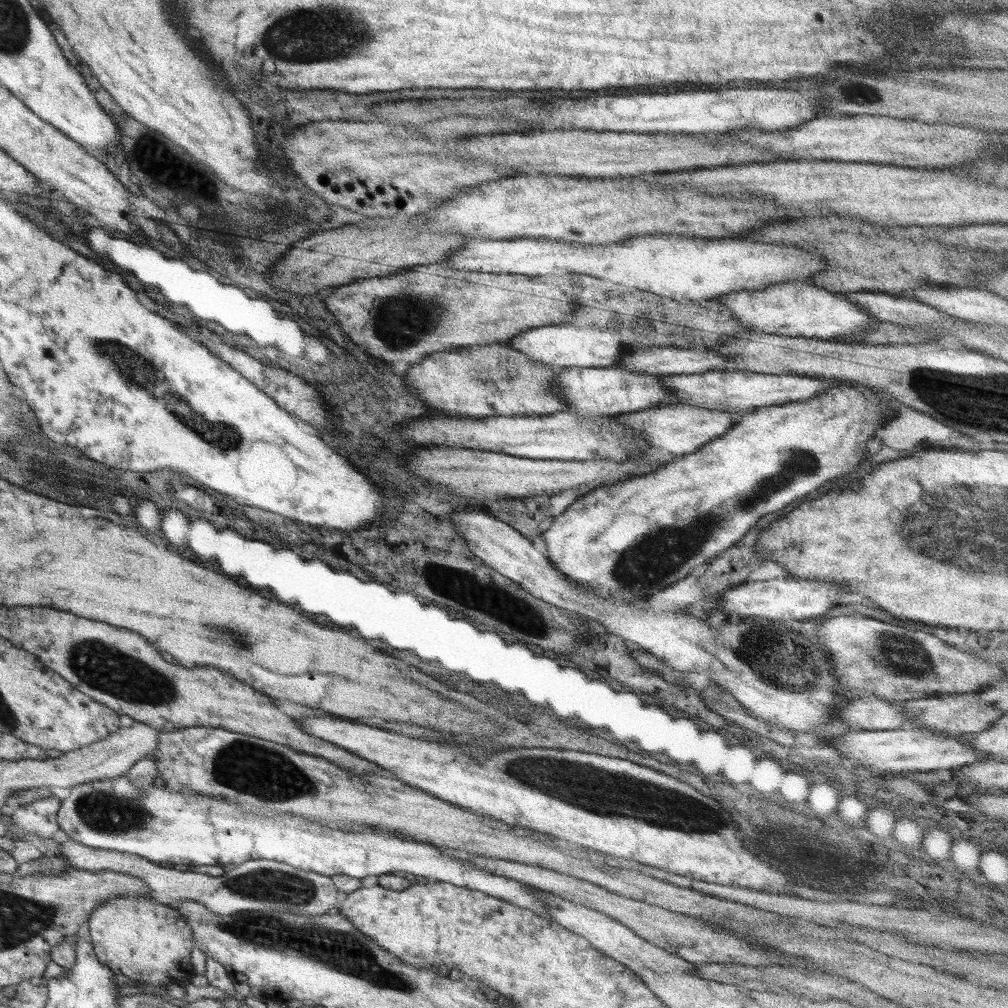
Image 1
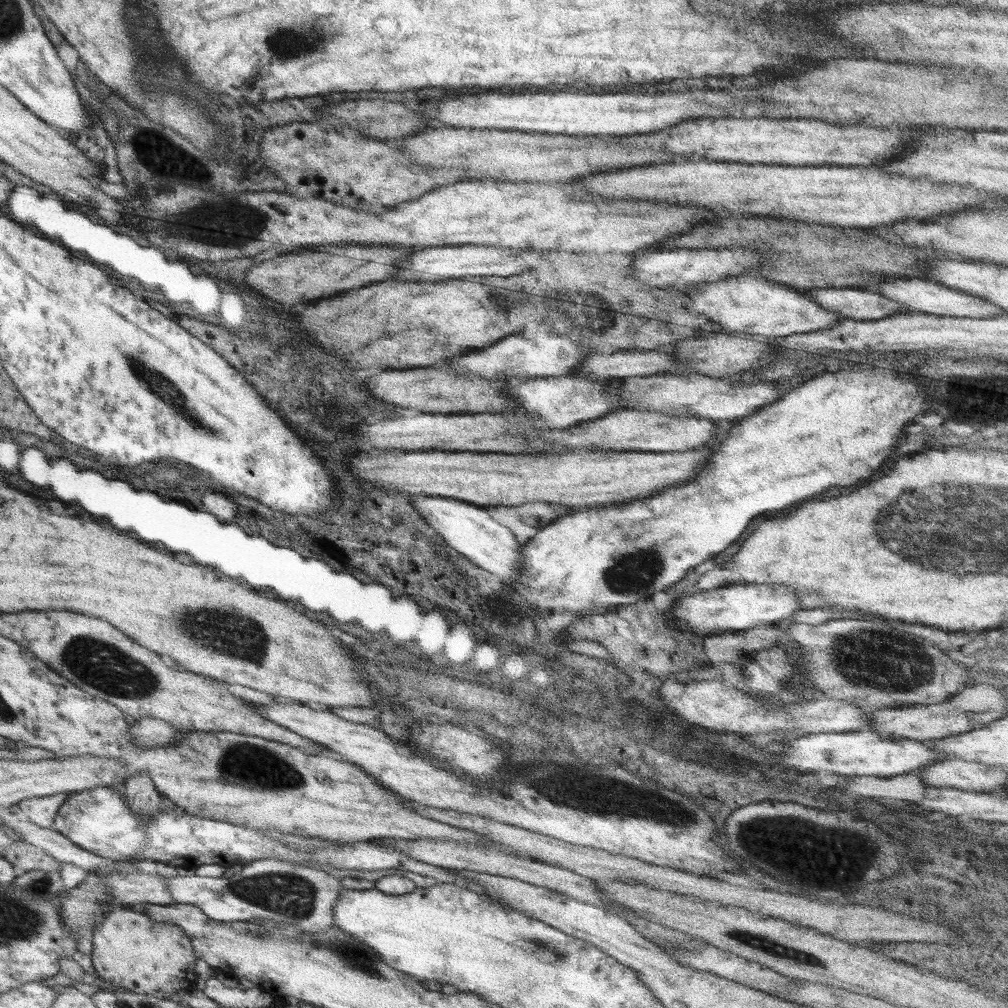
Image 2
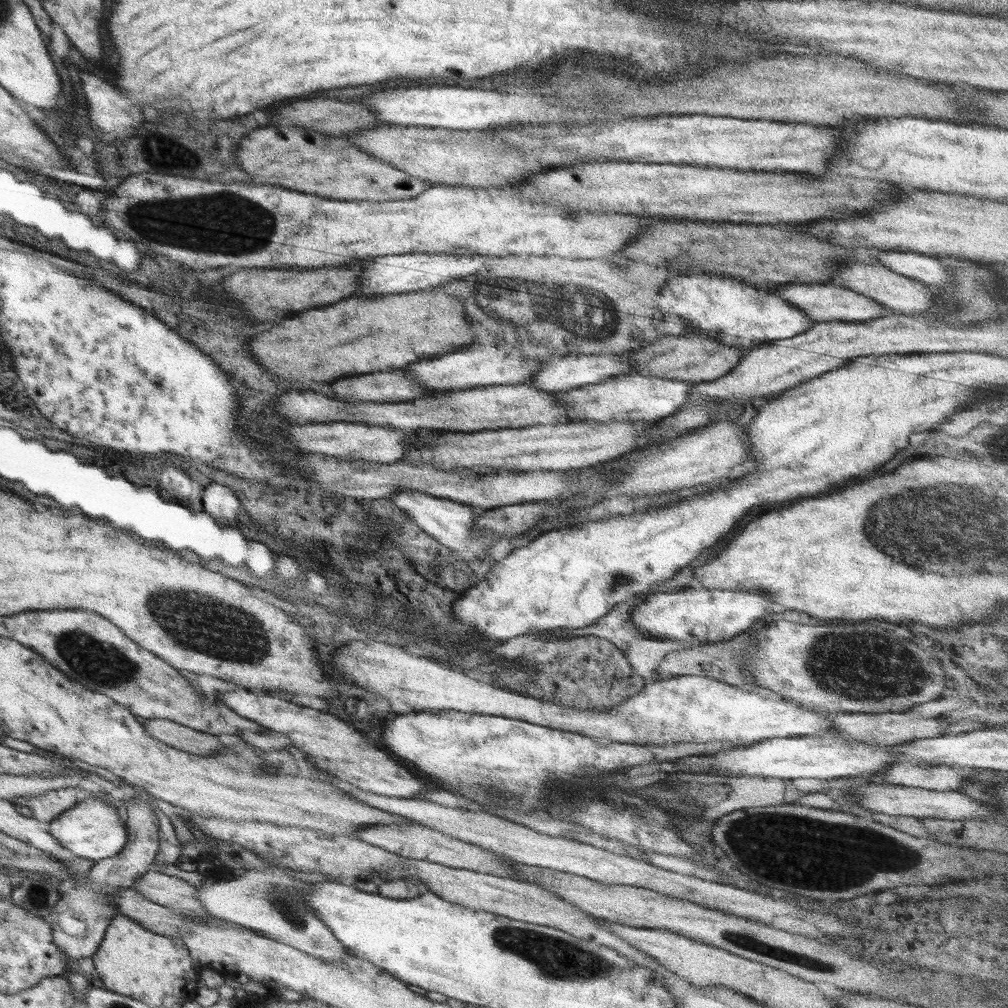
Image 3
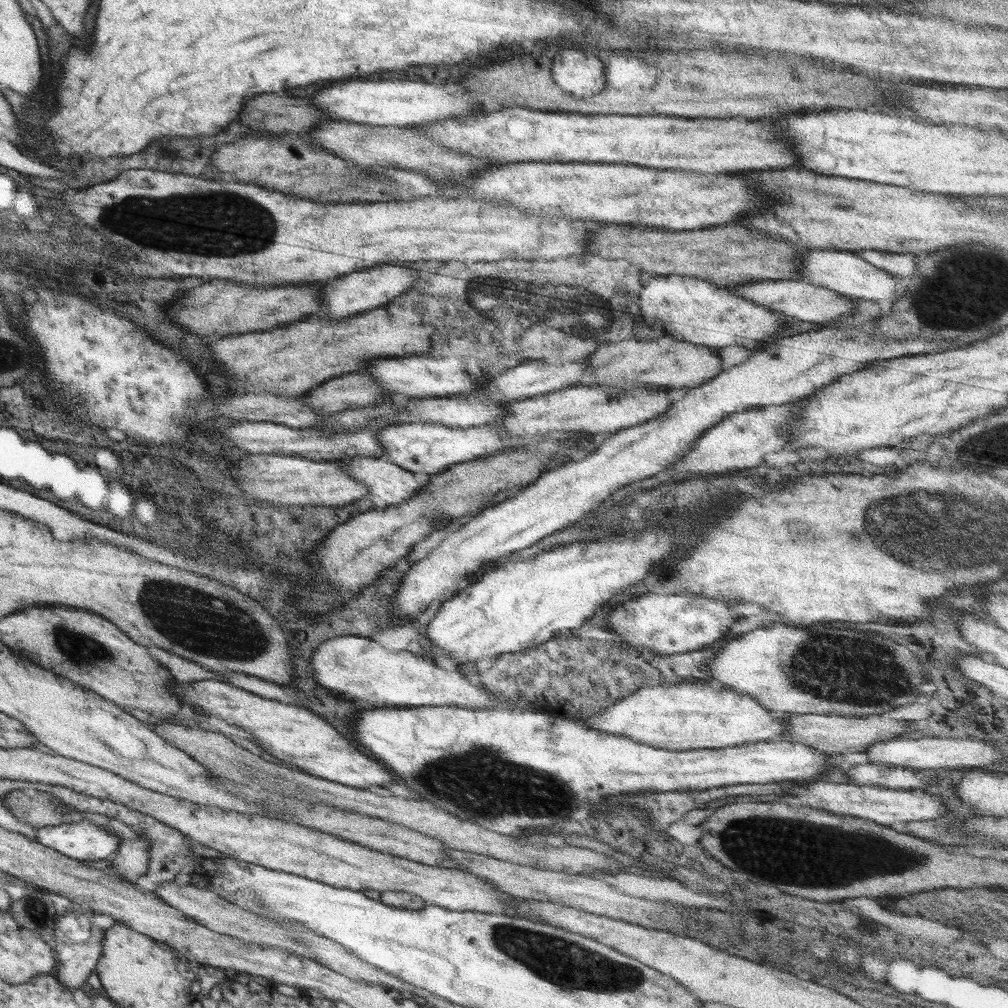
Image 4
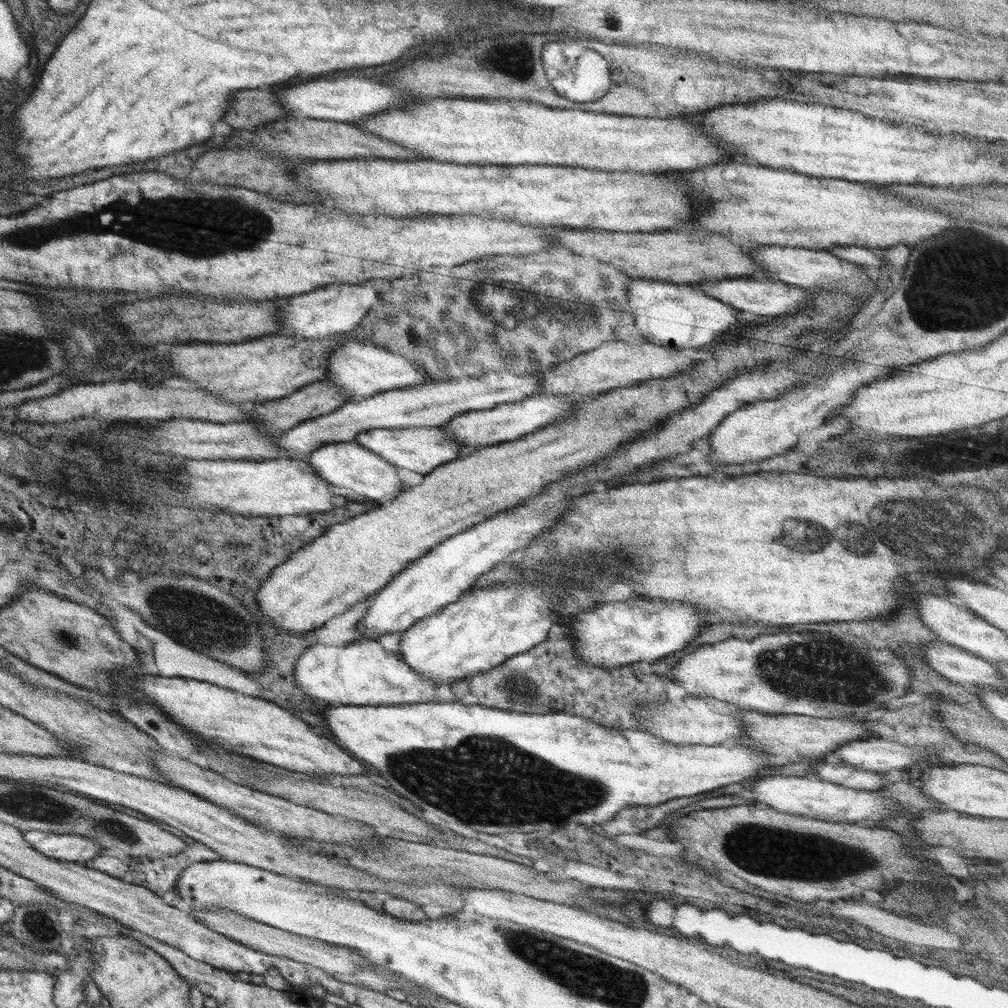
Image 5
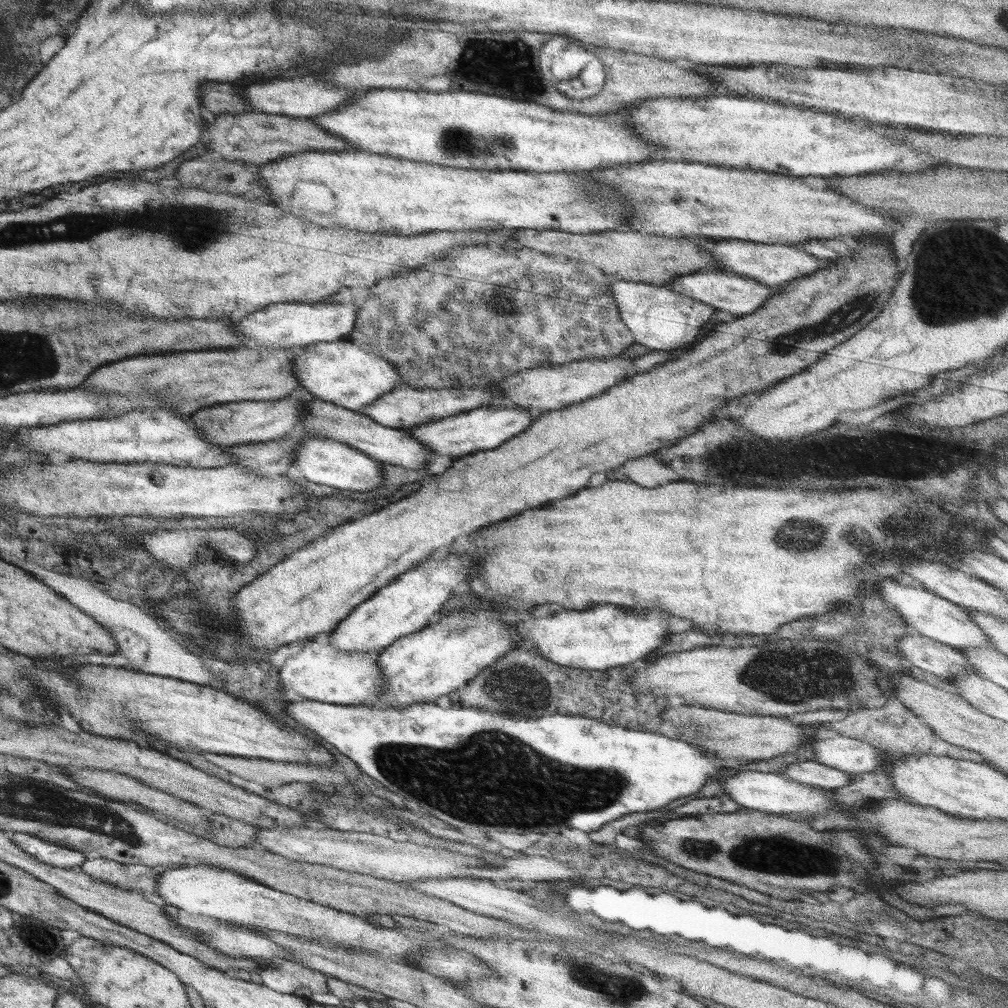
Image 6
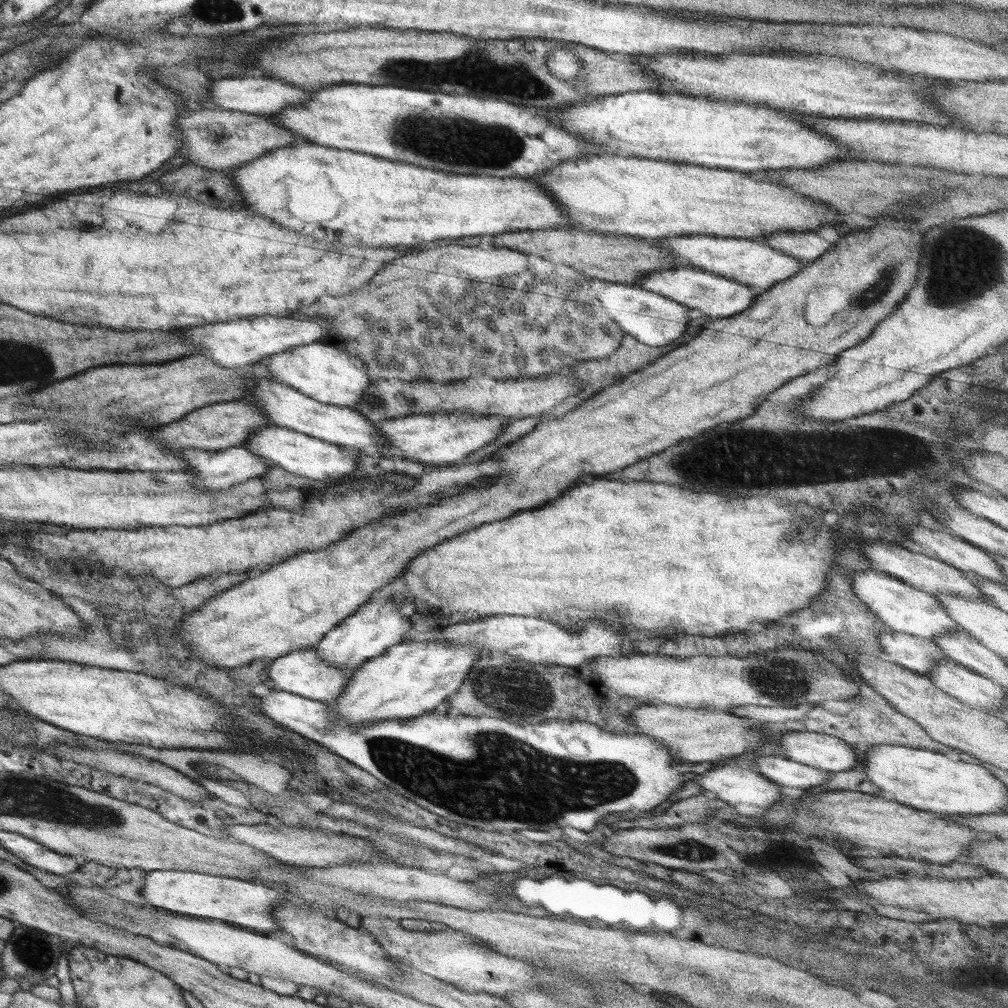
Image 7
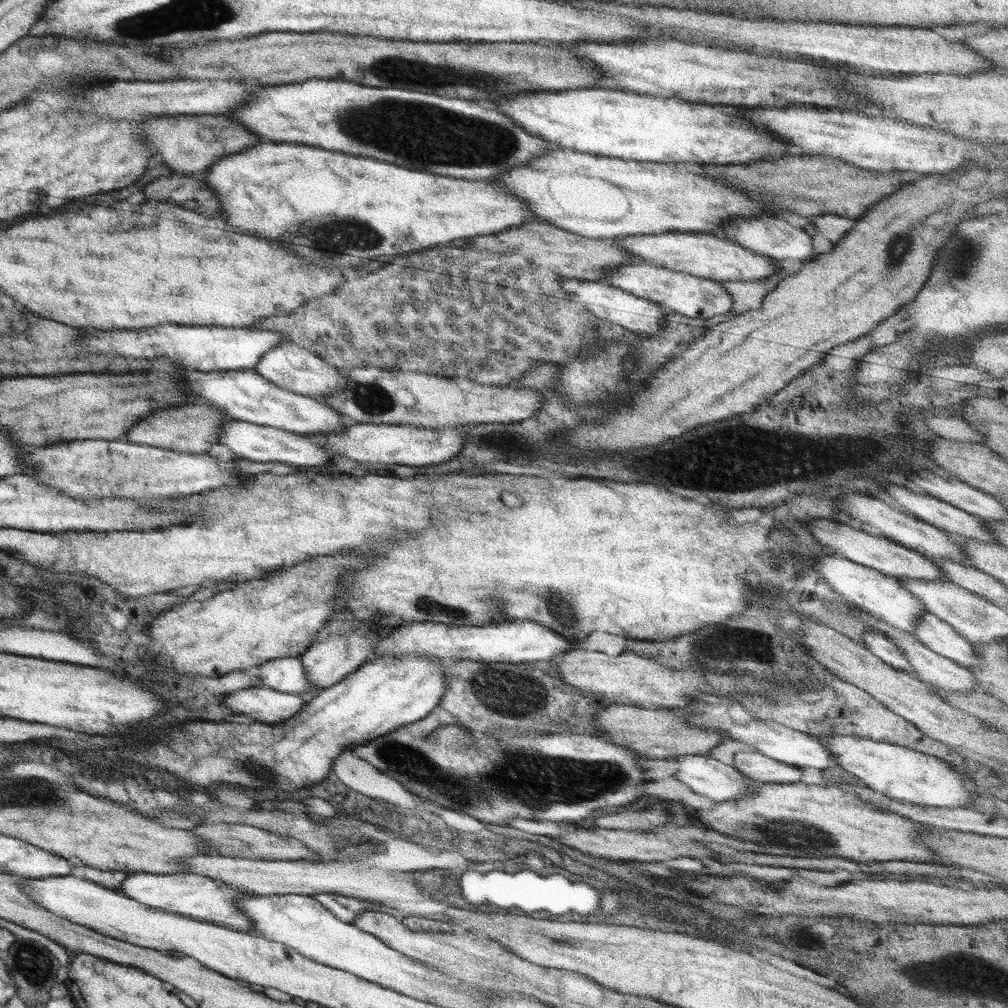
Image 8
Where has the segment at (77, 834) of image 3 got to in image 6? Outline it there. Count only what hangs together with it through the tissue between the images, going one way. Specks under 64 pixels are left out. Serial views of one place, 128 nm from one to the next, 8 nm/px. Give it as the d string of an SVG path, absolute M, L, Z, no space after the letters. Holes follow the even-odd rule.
M9 832L9 838L22 850L34 855L34 858L40 859L42 863L58 868L80 867L88 860L80 850L48 842L38 838L37 835Z

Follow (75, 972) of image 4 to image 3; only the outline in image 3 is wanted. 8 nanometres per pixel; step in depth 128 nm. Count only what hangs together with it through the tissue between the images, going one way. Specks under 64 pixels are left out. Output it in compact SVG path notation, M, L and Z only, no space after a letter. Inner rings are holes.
M138 789L133 803L133 807L132 805L127 807L127 805L129 805L128 803L124 804L124 808L126 809L126 813L124 814L126 821L125 825L128 827L129 833L129 842L126 844L125 848L113 857L103 858L102 861L96 861L94 866L90 869L90 872L88 872L88 875L80 876L75 880L75 882L73 882L73 886L69 885L64 888L60 901L58 901L56 906L54 906L53 917L59 916L64 912L74 911L83 917L84 922L86 922L86 933L84 936L68 936L68 934L61 932L59 929L54 932L54 943L67 954L67 959L70 962L74 962L76 965L80 958L86 958L86 956L92 957L96 954L96 951L98 951L98 947L100 947L100 943L102 943L105 931L111 923L110 916L116 916L115 906L112 904L114 894L116 894L118 890L132 887L132 885L134 885L134 881L140 879L142 875L148 872L148 866L153 864L155 857L157 856L158 840L160 840L160 836L158 835L159 826L156 825L156 822L154 821L155 813L152 808L152 794Z

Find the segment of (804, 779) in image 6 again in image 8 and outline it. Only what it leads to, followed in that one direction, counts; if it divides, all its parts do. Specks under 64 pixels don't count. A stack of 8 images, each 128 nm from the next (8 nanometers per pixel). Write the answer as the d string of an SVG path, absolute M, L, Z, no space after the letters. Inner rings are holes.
M738 751L732 756L731 765L745 776L760 783L793 783L800 781L802 768L778 762L761 752Z

